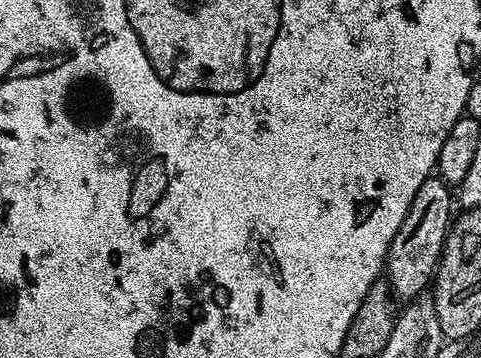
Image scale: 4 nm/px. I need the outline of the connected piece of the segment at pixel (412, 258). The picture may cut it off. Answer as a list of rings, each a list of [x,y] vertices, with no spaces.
[[[433,174],[426,182],[418,184],[418,194],[402,226],[398,226],[398,234],[394,234],[386,261],[386,283],[397,301],[413,300],[433,283],[436,265],[440,263],[440,254],[444,250],[444,240],[454,219],[452,204],[454,208],[453,189],[439,175]]]

